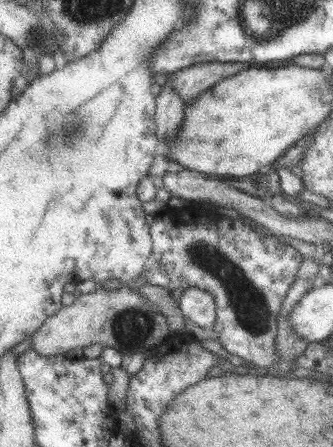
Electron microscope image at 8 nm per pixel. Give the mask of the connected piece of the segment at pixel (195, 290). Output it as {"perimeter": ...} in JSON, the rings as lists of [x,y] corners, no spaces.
{"perimeter":[[[188,287],[182,290],[178,302],[185,320],[193,321],[201,329],[212,329],[217,307],[211,294],[198,287]]]}

